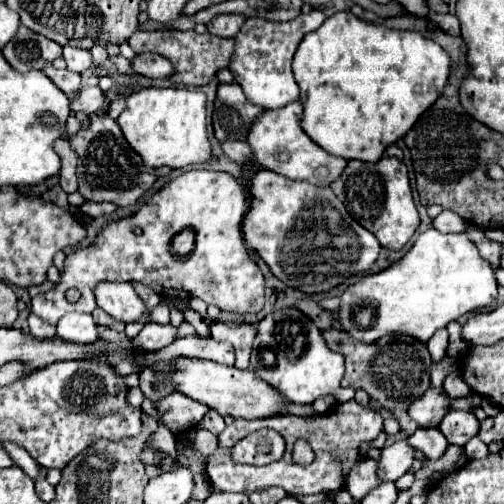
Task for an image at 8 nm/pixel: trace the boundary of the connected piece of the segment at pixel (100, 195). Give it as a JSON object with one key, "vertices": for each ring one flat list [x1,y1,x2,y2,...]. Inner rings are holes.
{"vertices":[[91,116,93,120,89,122,89,126,85,130,79,130,77,134,69,136,69,144,71,150,77,154,79,162,77,162,77,180,79,180,79,194,85,200,91,202,113,202,117,206,133,206,137,202,137,198,141,198,155,182,155,170,145,166,141,156,131,150,131,146,127,144,127,140,121,134,121,128,117,126,115,120,107,118,107,116]]}

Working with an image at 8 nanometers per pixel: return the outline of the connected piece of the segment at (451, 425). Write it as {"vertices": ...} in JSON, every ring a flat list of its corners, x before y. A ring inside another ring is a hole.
{"vertices":[[449,410,443,422,439,424,439,430,443,432,449,444,457,444,457,446,465,446,465,442,477,436,479,432,475,414,465,412,465,410]]}

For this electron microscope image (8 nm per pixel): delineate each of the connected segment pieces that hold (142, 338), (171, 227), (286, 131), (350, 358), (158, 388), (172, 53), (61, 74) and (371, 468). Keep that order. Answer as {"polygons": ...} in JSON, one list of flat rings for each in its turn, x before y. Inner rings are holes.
{"polygons":[[[149,322,139,332,139,336,133,338,133,346,143,346,145,352,157,352,157,350,173,344,175,338,177,338,177,328,175,326,171,326,171,324,161,326,161,324]],[[209,170,183,172,181,176,167,182,151,198,147,198,147,202,133,216,105,224,97,240,91,246,87,246,85,250,67,254,63,270,61,270,61,280,49,292,37,294,33,298,31,312,35,312,39,318,43,318,49,324,57,324,59,318,71,310,93,312,97,308,95,296,93,296,95,284,99,284,101,280,111,280,111,282,141,282,165,298,187,300,187,298,197,296,205,300,207,304,219,306,223,312,257,314,261,312,263,302,265,302,265,286,263,286,263,274,259,266,251,260,249,250,243,242,243,234,241,234,241,222,243,222,247,208,249,208,249,200,245,198,243,188,233,176,225,172,209,172],[133,226,139,226,143,234,135,236],[185,228,195,230,195,250,189,256,179,258,171,252,171,240,175,234,179,234],[69,288,77,288,81,292,81,300,77,304,71,304,65,300,65,292]],[[299,100,277,110,265,110,263,114,259,114,259,118,255,118,257,122,253,122,251,132,247,134,247,144,251,146,255,160,263,168,279,172,289,180,307,180,315,186,329,186,335,178,339,178,347,160,325,152,303,132,303,128,299,126,301,112,303,106]],[[337,328,323,330,321,334,333,352,345,356,345,376,341,380,341,386,353,390,359,388,365,390,373,400,377,400,383,408,387,408,399,420,401,430,411,436,417,430,417,424,409,418,407,408,431,384,429,380,431,356,427,346,423,342,419,344,419,340,405,334,389,334,373,344,361,344,353,340,347,332]],[[145,368,139,374,139,388,145,394,145,398,157,402,157,398,165,398,173,392,173,386,167,378,167,374,155,374,151,368]],[[135,30,129,38,129,44,135,52,157,52,165,56,175,72,169,78,173,84,183,84,183,86,205,86,219,68,229,66,235,40,233,38,219,38,213,34,197,34,195,30,187,32,177,32,177,30,157,30,157,32,147,32,147,30]],[[47,64,43,68,43,72,51,78,53,84,57,84,69,98,73,98,79,90,79,84,81,84,81,76,77,72,71,72,71,70,57,70,53,64]],[[365,458,355,466,355,470,351,470,345,490,351,492,355,502,359,502,363,500,365,494,369,494,369,490,373,490,379,484,381,484,381,478,377,476,377,460]]]}

